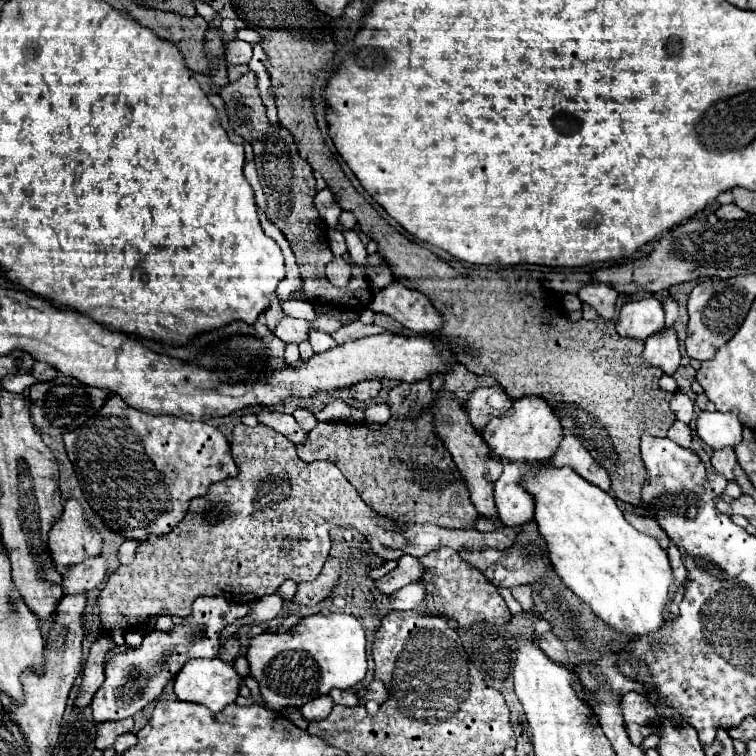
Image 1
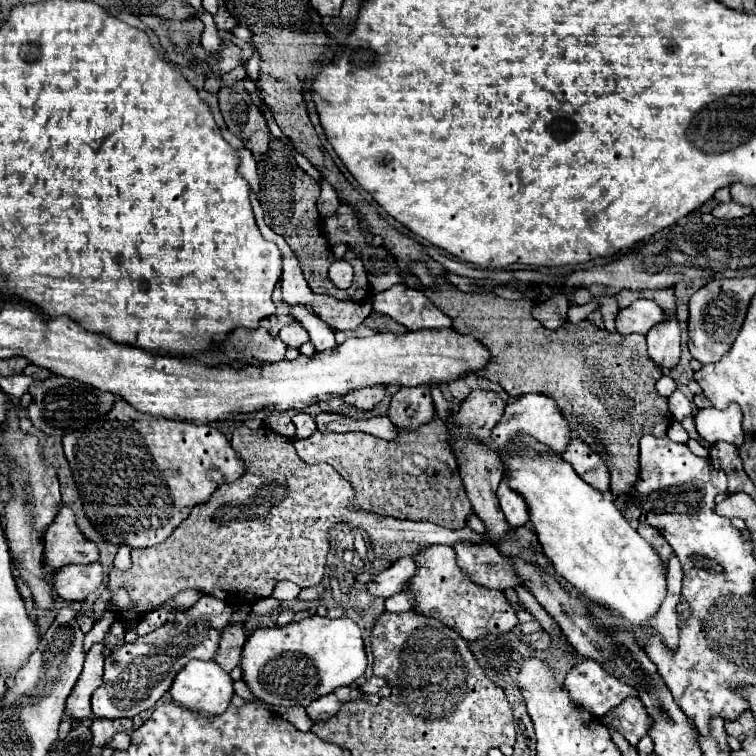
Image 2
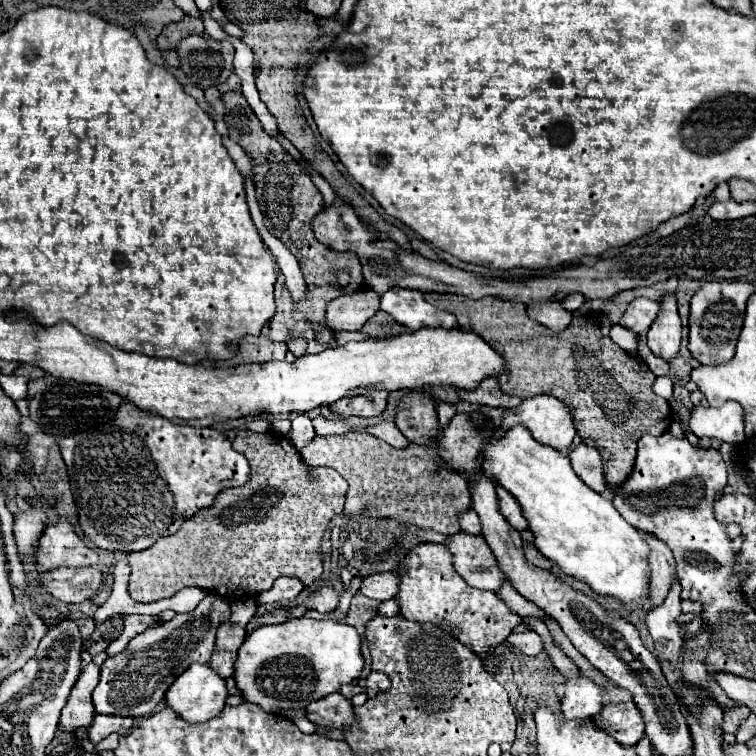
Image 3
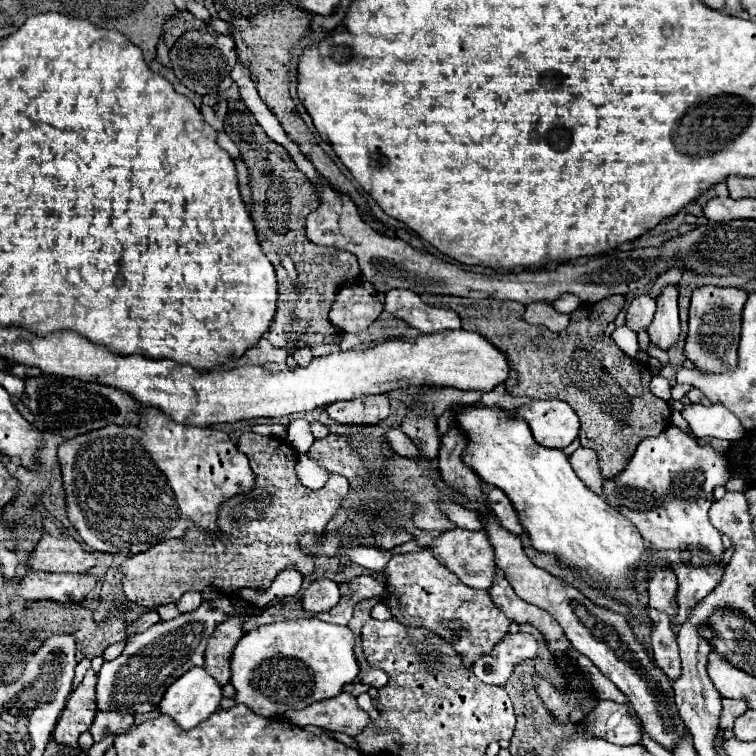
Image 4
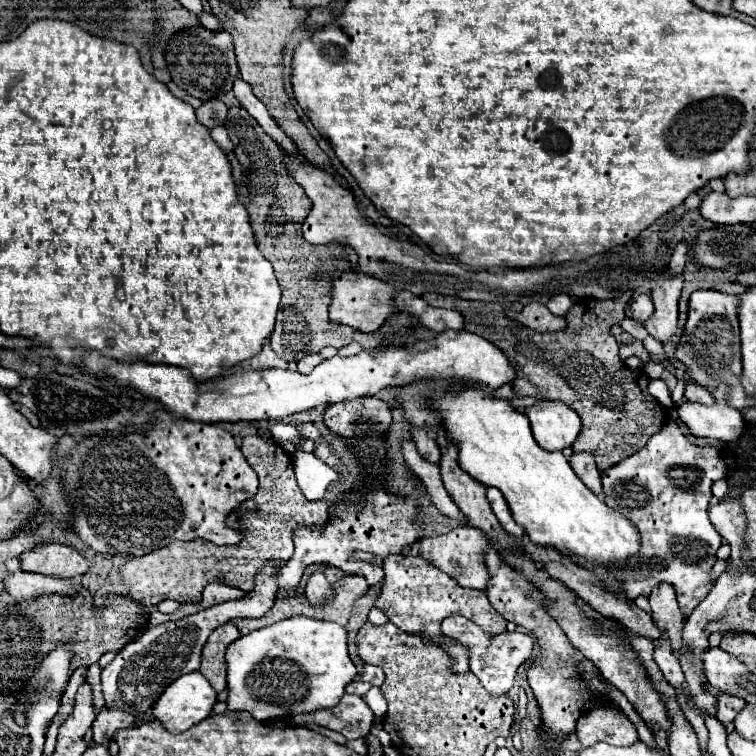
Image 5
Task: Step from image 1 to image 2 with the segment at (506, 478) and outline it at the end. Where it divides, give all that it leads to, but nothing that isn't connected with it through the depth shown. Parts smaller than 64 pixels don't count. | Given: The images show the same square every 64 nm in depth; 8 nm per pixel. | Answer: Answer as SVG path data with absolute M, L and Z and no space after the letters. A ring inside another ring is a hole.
M502 480L500 486L498 486L498 500L500 500L500 508L502 508L506 520L508 520L508 524L510 524L512 528L518 528L518 526L528 524L530 514L528 514L526 502L524 502L522 496L516 494L504 480Z

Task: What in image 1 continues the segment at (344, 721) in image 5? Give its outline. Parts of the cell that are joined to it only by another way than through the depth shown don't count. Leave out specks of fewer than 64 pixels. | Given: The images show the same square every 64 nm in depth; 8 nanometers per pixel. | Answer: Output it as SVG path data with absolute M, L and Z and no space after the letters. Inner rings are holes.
M320 696L318 700L310 700L308 704L304 704L300 710L306 720L316 722L316 720L324 720L332 712L332 706L334 702L330 696Z

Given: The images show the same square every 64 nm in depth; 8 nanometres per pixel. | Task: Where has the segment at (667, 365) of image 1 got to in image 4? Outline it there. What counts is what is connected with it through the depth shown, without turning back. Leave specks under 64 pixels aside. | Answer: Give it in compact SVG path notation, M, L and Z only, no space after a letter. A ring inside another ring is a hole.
M666 286L656 296L658 310L654 314L652 324L648 326L650 340L660 346L662 350L668 350L680 334L680 320L678 320L678 286Z

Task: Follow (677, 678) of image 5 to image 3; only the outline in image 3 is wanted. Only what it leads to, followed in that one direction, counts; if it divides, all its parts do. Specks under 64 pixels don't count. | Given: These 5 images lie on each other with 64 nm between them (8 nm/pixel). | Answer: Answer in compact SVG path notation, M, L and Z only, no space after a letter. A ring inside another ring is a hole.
M676 580L670 588L668 598L656 610L650 610L646 616L646 626L654 640L654 654L660 660L668 660L670 664L680 662L682 648L682 630L676 624L676 616L680 616L680 582Z

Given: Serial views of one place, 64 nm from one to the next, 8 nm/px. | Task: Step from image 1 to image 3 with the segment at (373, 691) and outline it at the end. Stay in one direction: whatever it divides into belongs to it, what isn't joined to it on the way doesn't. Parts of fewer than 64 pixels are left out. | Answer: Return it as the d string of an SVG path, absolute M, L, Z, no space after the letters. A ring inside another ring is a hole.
M372 672L368 678L364 678L362 684L368 686L368 688L374 688L374 690L386 690L390 686L388 678L382 676L382 674L376 674L376 672Z

